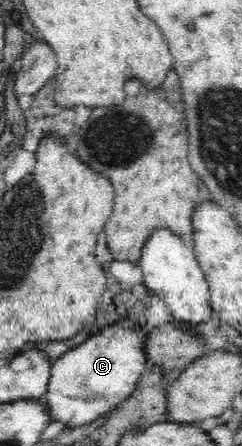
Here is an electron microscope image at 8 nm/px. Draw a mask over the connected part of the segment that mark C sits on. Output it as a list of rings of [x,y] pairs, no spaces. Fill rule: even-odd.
[[[118,325],[107,326],[100,332],[90,335],[82,344],[62,354],[52,363],[47,392],[42,397],[51,420],[60,421],[70,427],[89,425],[100,415],[108,414],[128,398],[140,377],[148,369],[144,342],[146,342],[146,335],[142,331],[142,326],[129,329]]]

